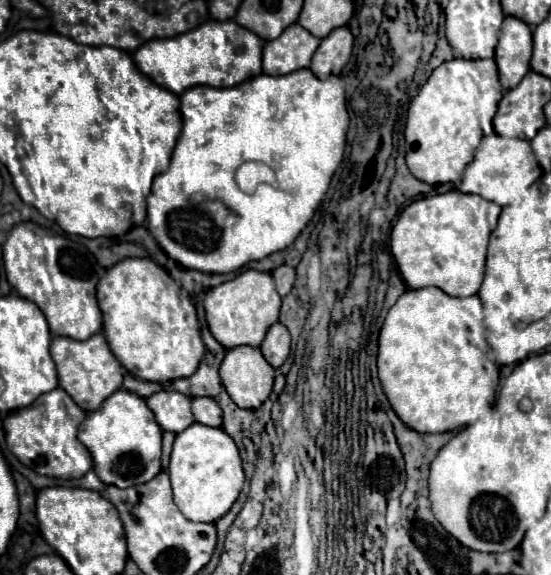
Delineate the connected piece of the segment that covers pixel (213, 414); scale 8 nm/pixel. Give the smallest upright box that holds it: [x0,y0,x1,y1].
[191,398,221,426]

